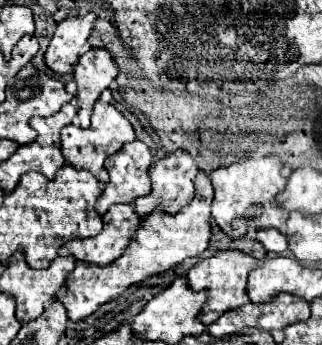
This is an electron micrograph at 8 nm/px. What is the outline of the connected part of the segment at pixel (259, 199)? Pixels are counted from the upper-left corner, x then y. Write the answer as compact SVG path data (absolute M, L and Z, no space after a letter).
M278 155L248 157L244 161L220 167L210 173L214 185L212 217L218 227L232 239L244 237L252 229L276 227L280 229L288 221L288 211L280 207L276 195L286 187L286 175L282 173L284 163Z

